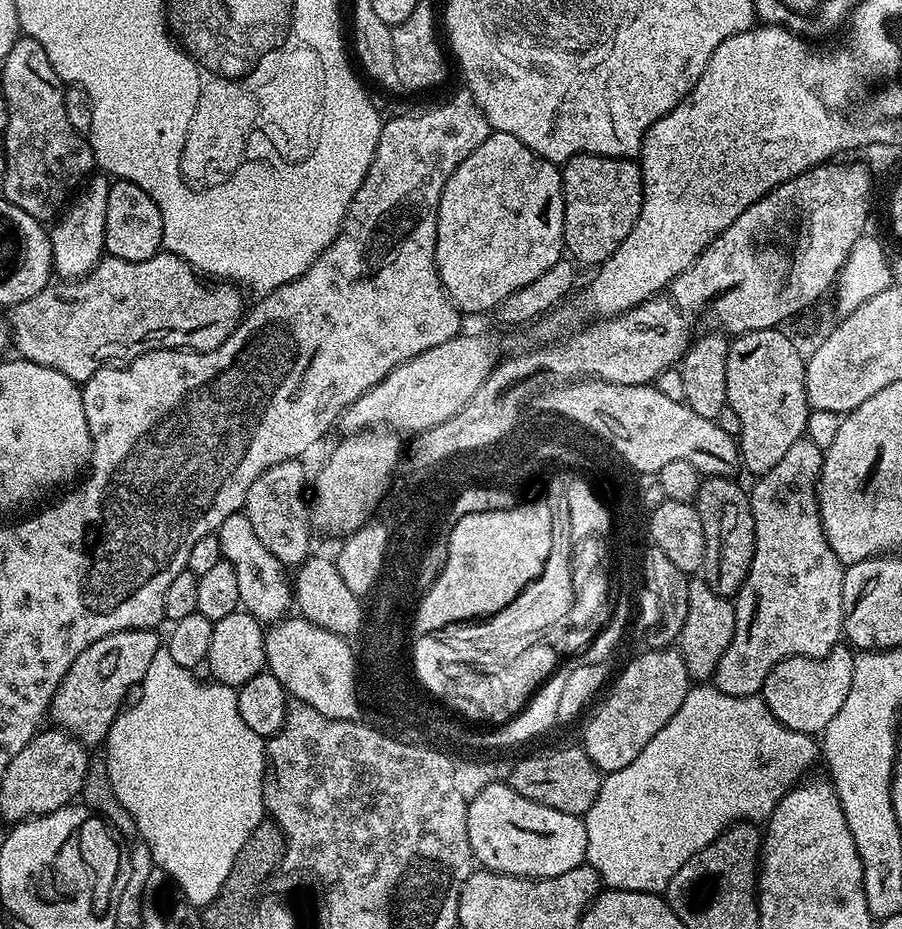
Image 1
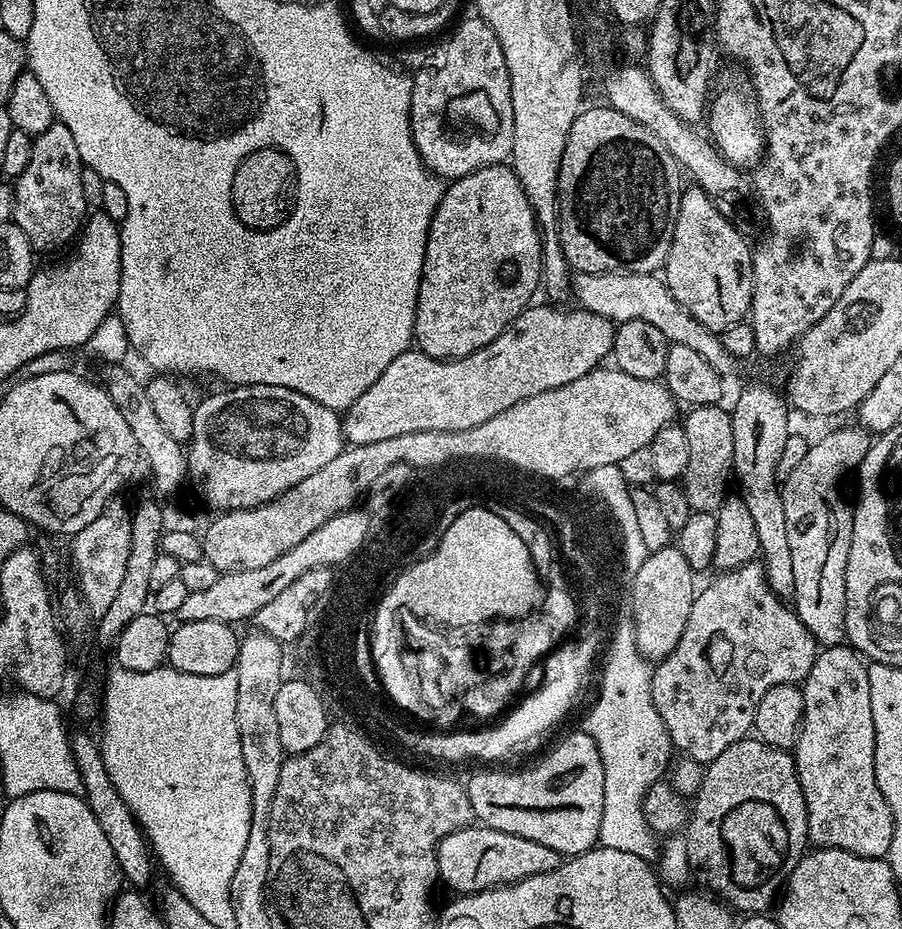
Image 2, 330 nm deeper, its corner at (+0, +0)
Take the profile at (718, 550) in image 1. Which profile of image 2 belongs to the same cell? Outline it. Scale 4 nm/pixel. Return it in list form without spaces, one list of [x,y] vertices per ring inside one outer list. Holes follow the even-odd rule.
[[[720,404],[692,406],[687,409],[688,417],[682,420],[686,430],[686,447],[690,449],[690,462],[682,477],[682,487],[686,502],[690,502],[694,512],[715,514],[722,506],[724,497],[730,492],[732,459],[734,458],[734,426],[732,414]]]

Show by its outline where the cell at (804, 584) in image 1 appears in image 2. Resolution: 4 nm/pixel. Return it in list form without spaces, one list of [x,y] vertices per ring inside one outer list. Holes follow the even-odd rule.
[[[763,563],[743,564],[733,572],[720,572],[717,577],[713,584],[705,588],[703,585],[697,591],[678,646],[652,670],[654,706],[666,726],[673,749],[701,766],[718,758],[726,746],[745,739],[753,731],[754,714],[758,702],[762,702],[762,694],[770,686],[799,685],[810,674],[818,651],[810,630],[806,630],[795,611],[789,605],[787,608],[784,605],[787,603],[768,584]]]

